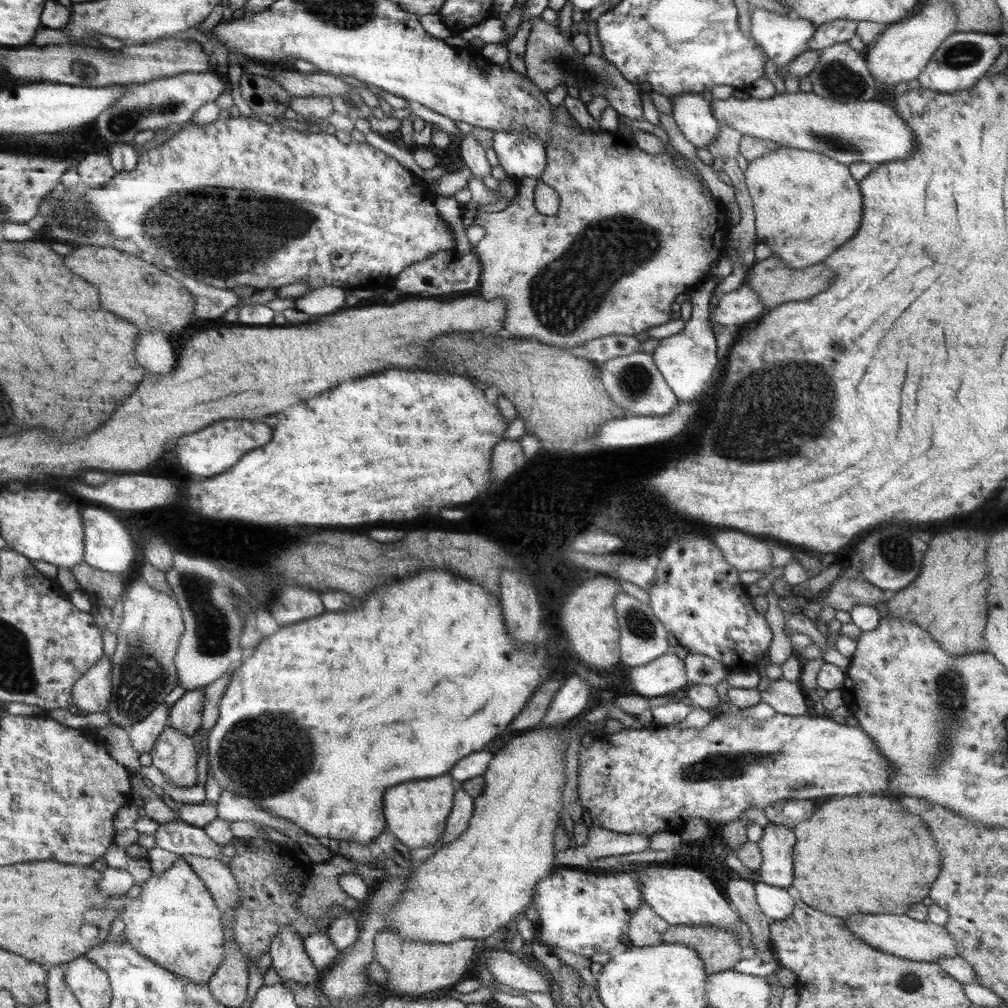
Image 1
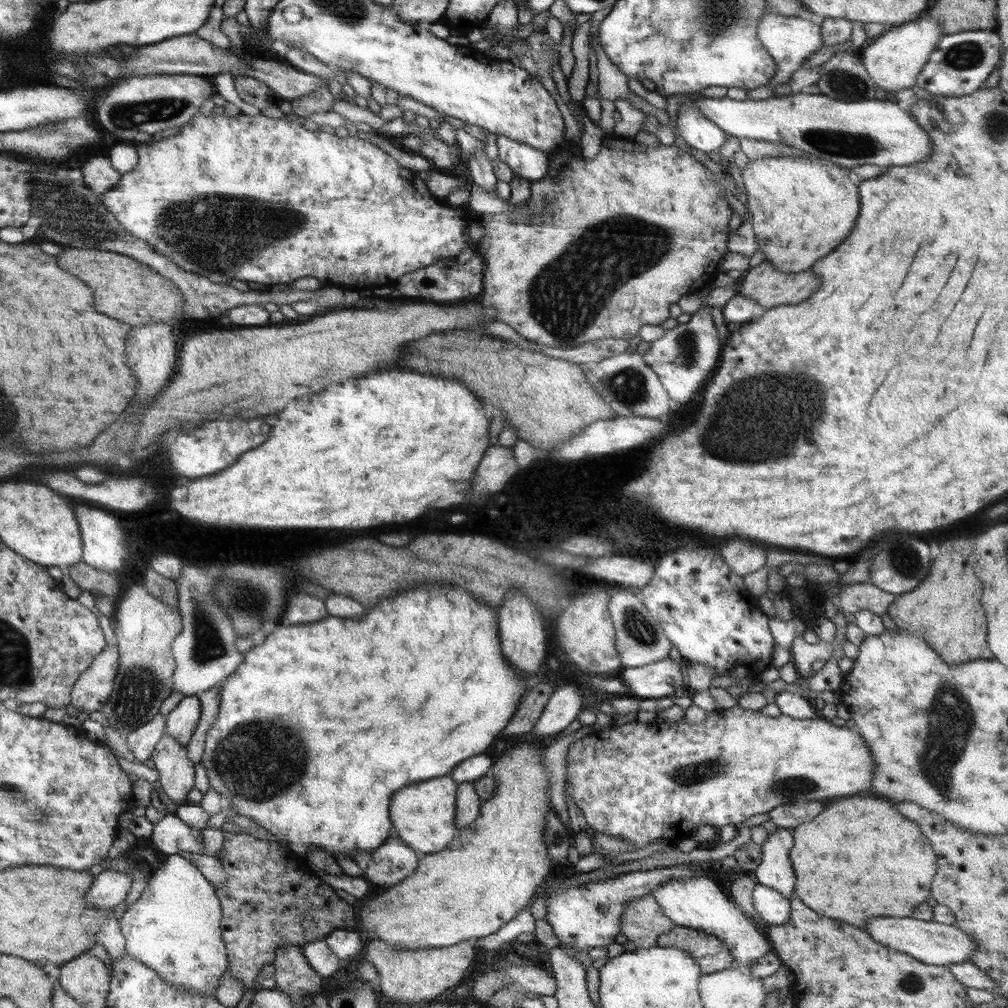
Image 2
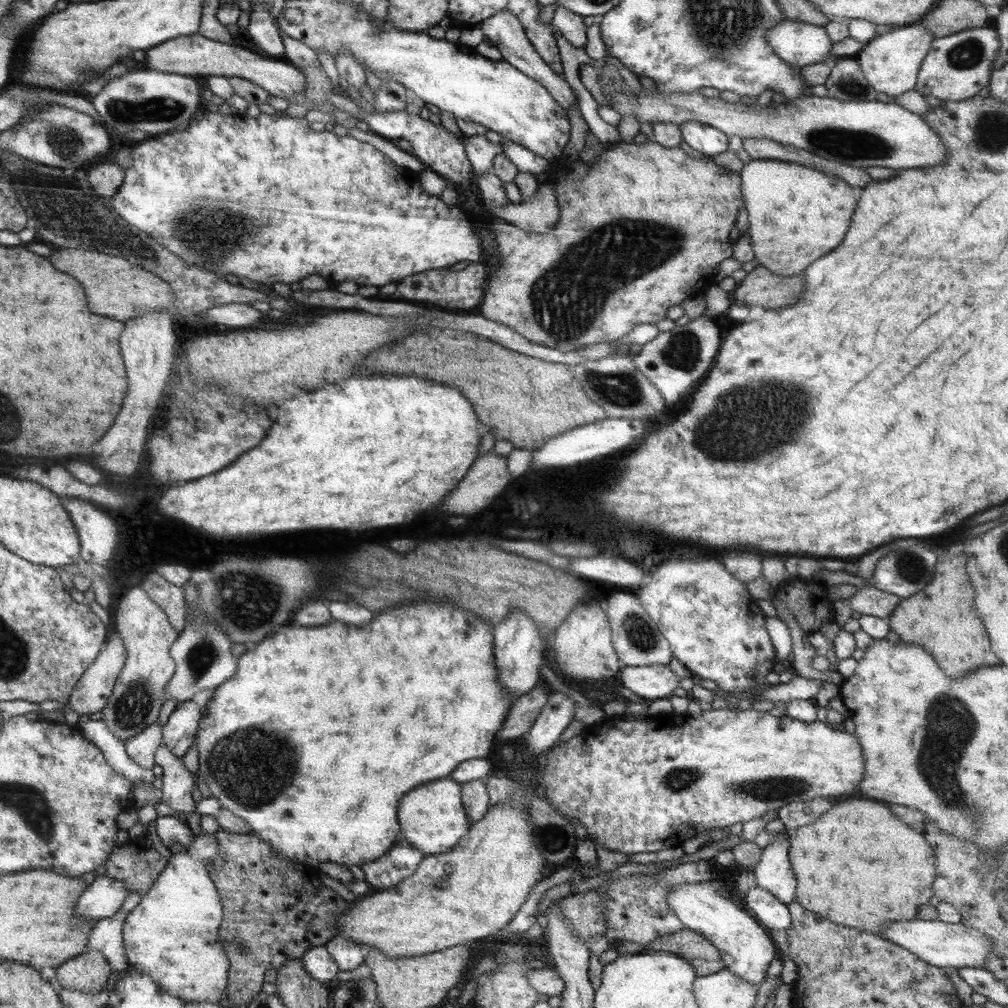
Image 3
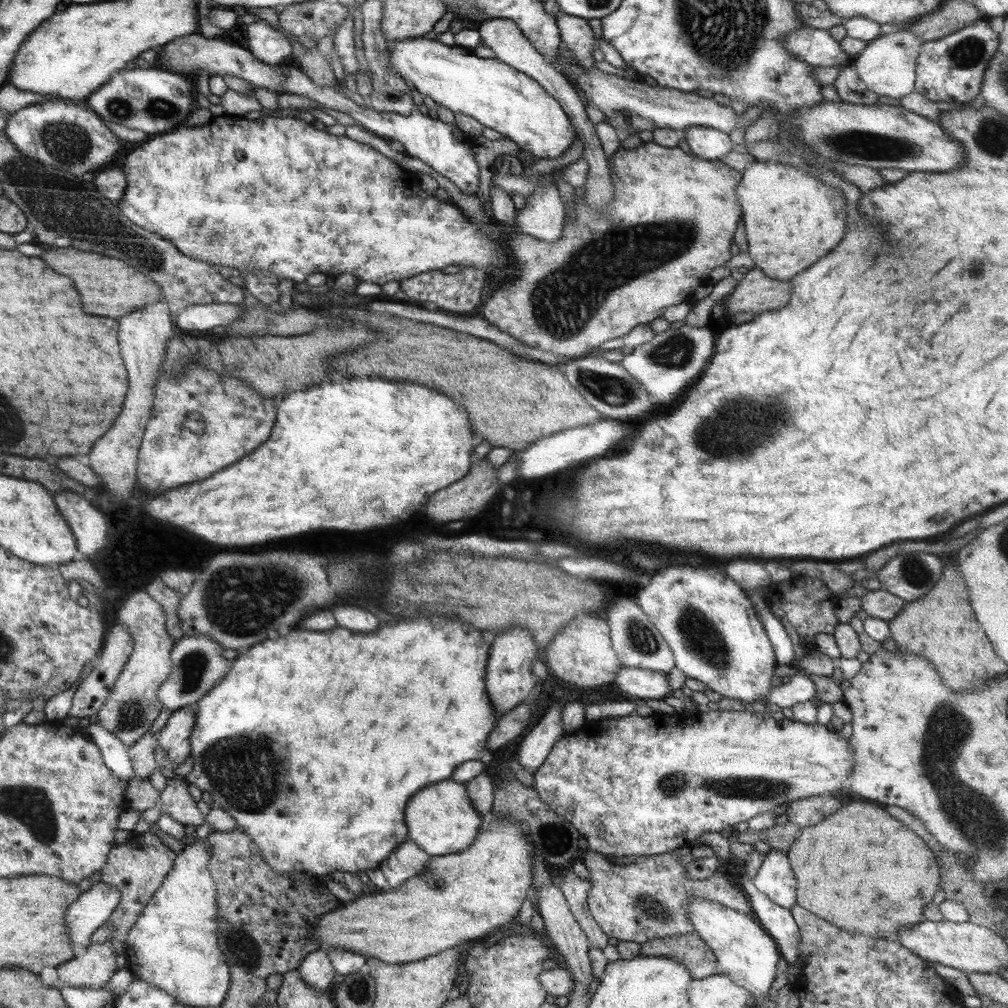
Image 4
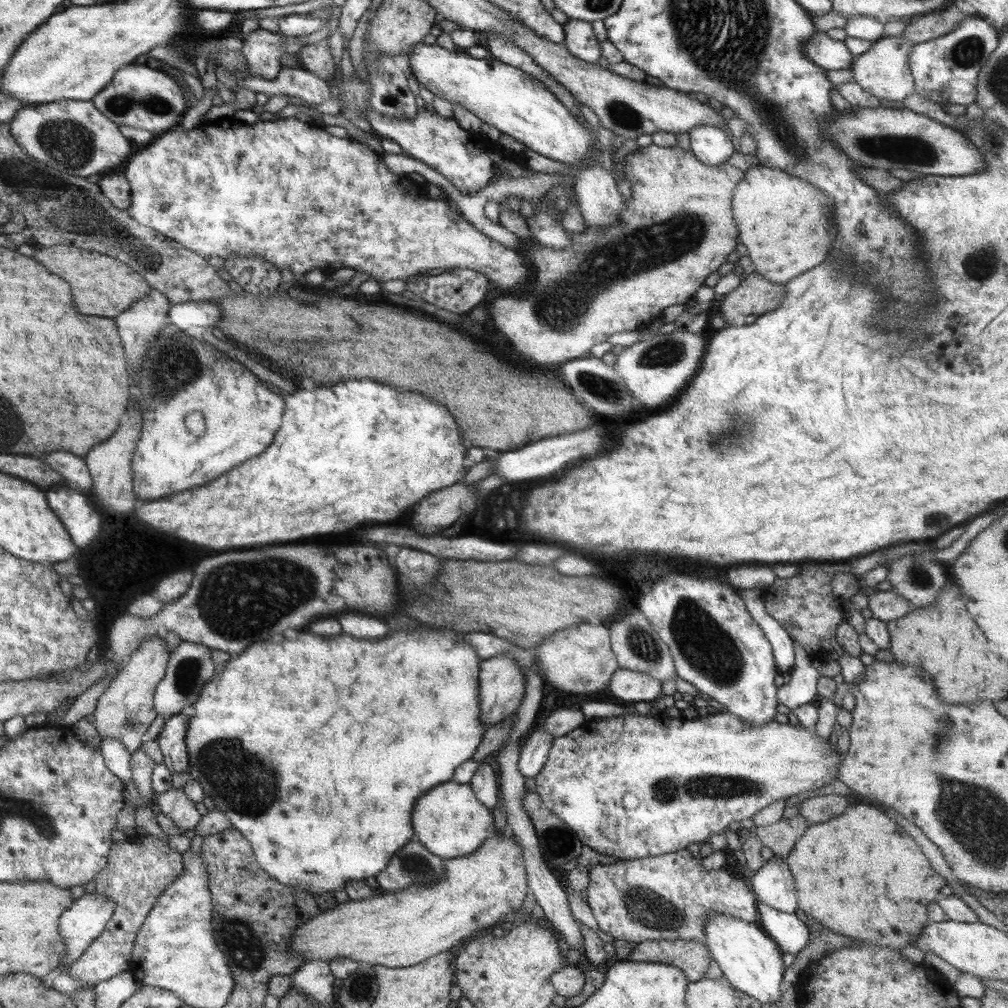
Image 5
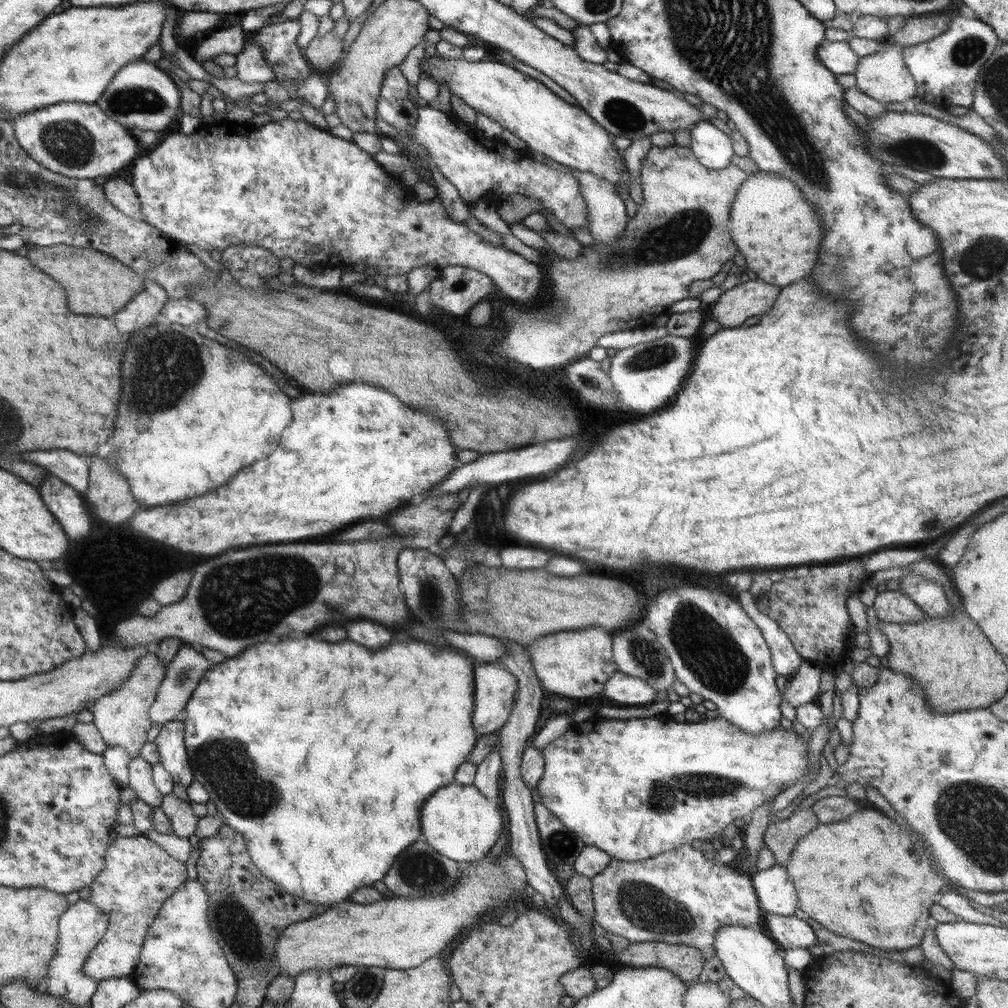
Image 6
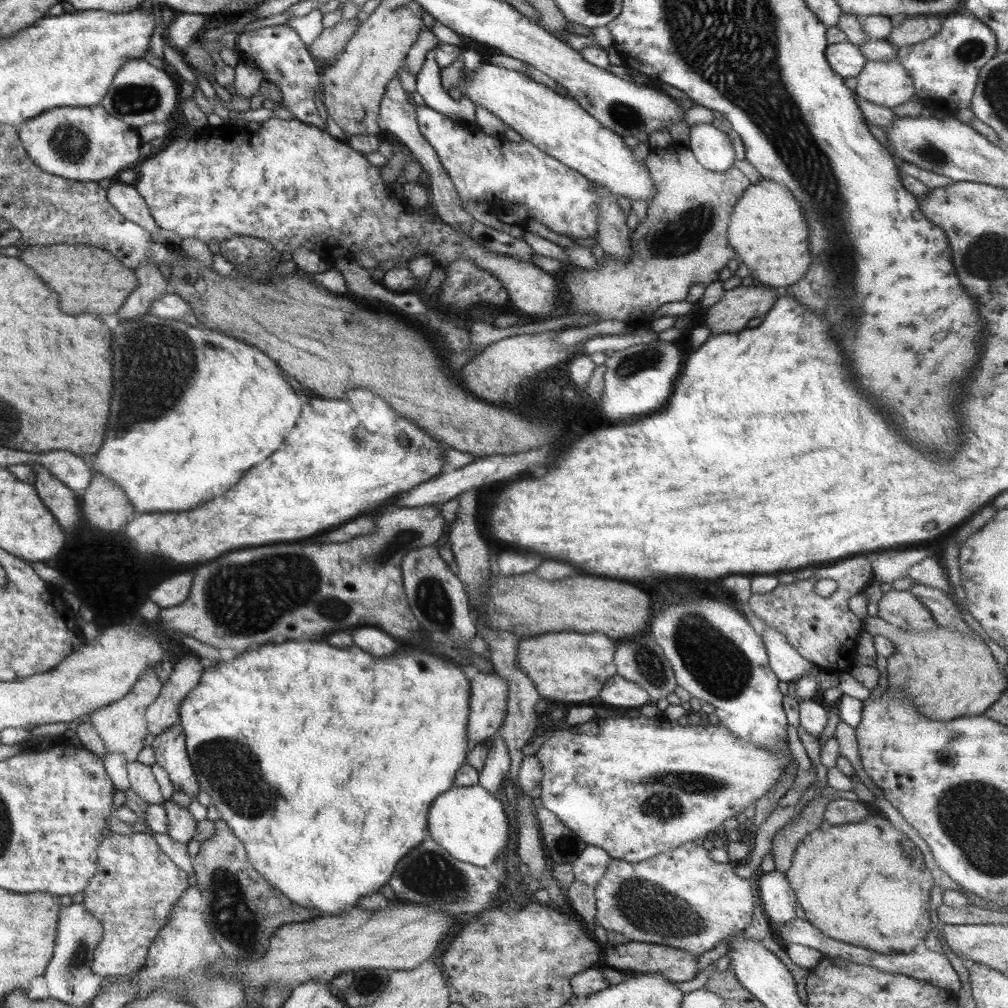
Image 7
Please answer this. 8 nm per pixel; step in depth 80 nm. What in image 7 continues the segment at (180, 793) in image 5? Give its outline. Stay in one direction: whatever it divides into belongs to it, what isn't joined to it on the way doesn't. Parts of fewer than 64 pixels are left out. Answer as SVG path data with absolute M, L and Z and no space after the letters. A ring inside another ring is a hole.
M172 799L163 802L168 814L169 830L168 835L175 842L188 845L196 835L197 821L192 817L185 806L180 806Z

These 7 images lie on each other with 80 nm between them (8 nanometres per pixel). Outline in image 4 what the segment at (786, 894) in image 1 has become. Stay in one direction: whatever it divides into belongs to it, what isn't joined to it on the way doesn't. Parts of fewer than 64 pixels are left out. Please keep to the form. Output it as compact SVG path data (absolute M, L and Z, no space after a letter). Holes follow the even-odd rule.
M747 876L742 877L741 884L750 901L752 916L777 942L784 960L788 963L788 968L793 967L799 956L797 944L800 933L790 909L782 908L768 900Z

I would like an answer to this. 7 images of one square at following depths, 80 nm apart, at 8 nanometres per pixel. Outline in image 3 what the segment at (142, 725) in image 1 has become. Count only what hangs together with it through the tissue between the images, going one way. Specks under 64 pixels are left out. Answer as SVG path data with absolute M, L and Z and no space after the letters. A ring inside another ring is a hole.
M156 722L142 733L123 741L128 756L142 768L152 769L156 764L157 748L163 744L163 726Z

